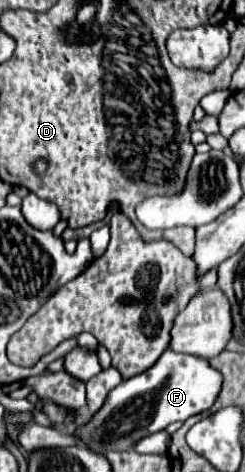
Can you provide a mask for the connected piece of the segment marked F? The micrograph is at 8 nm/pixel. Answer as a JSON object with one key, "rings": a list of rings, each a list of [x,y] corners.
{"rings":[[[166,349],[150,369],[114,387],[102,409],[94,413],[86,425],[78,427],[74,435],[98,455],[106,455],[108,451],[132,451],[140,439],[166,429],[174,421],[186,421],[188,417],[210,409],[220,385],[222,375],[212,369],[208,361]]]}

